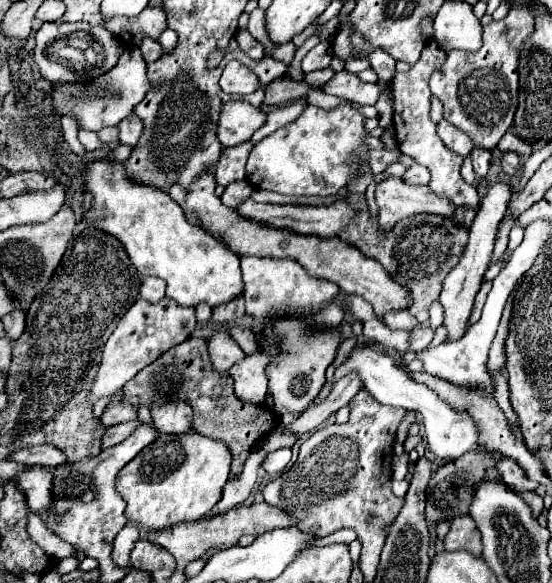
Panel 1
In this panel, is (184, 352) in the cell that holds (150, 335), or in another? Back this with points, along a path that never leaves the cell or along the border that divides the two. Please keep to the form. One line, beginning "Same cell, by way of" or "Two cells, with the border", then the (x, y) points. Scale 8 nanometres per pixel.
Two cells, with the border (137, 373), (142, 371), (147, 365), (154, 363), (169, 349), (176, 347), (179, 343), (183, 343), (183, 341), (188, 340), (191, 336)

